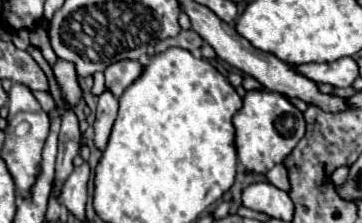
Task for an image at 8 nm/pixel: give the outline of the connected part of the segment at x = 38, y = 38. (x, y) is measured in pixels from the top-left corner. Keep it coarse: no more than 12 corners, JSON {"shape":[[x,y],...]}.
{"shape":[[43,27],[31,33],[31,43],[41,49],[49,63],[57,59]]}

